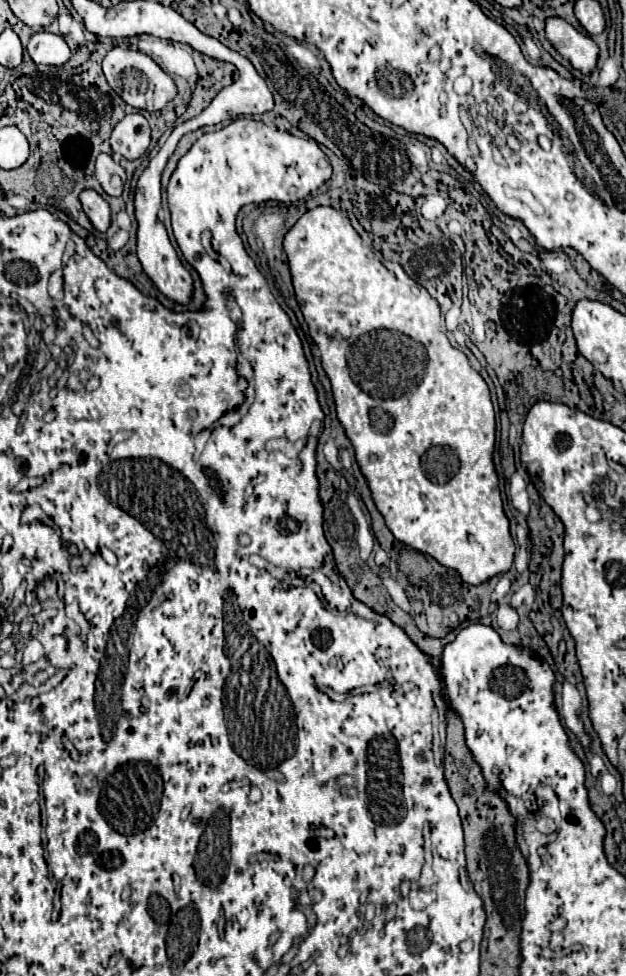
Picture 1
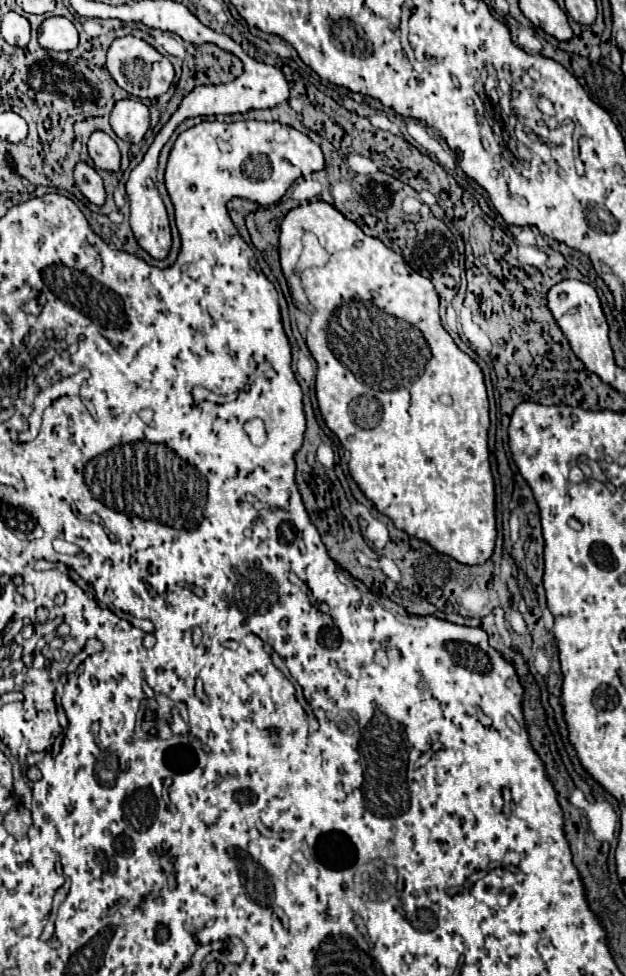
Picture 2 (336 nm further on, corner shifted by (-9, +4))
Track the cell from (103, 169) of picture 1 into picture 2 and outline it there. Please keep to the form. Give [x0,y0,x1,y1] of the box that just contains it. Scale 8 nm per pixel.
[88,131,120,171]

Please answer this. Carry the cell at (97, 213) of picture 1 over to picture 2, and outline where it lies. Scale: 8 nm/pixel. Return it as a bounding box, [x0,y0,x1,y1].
[74,163,106,205]

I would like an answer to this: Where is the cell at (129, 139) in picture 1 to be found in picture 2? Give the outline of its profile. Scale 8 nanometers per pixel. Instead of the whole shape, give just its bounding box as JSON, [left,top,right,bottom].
[110,99,150,143]

